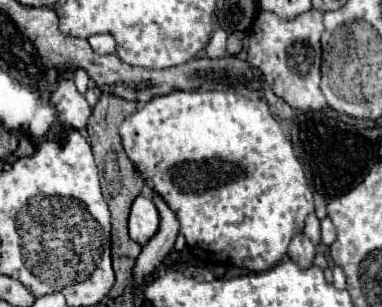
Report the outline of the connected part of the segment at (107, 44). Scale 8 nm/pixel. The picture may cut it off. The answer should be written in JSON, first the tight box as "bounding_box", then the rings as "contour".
{"bounding_box":[87,35,115,55],"contour":[[[91,35],[87,41],[97,55],[115,53],[115,39],[111,35]]]}

